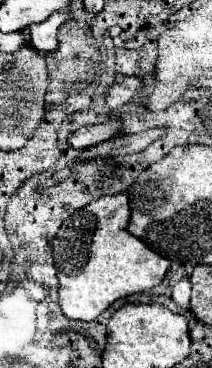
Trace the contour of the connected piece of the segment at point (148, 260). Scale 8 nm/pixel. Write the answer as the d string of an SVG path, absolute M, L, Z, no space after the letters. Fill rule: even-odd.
M115 194L115 196L101 196L99 200L93 200L91 204L77 210L73 216L69 216L63 222L59 238L53 240L53 258L59 278L59 306L67 318L91 322L99 318L115 300L155 288L165 278L169 260L147 248L133 234L129 234L127 230L129 214L131 212L129 212L127 194Z

